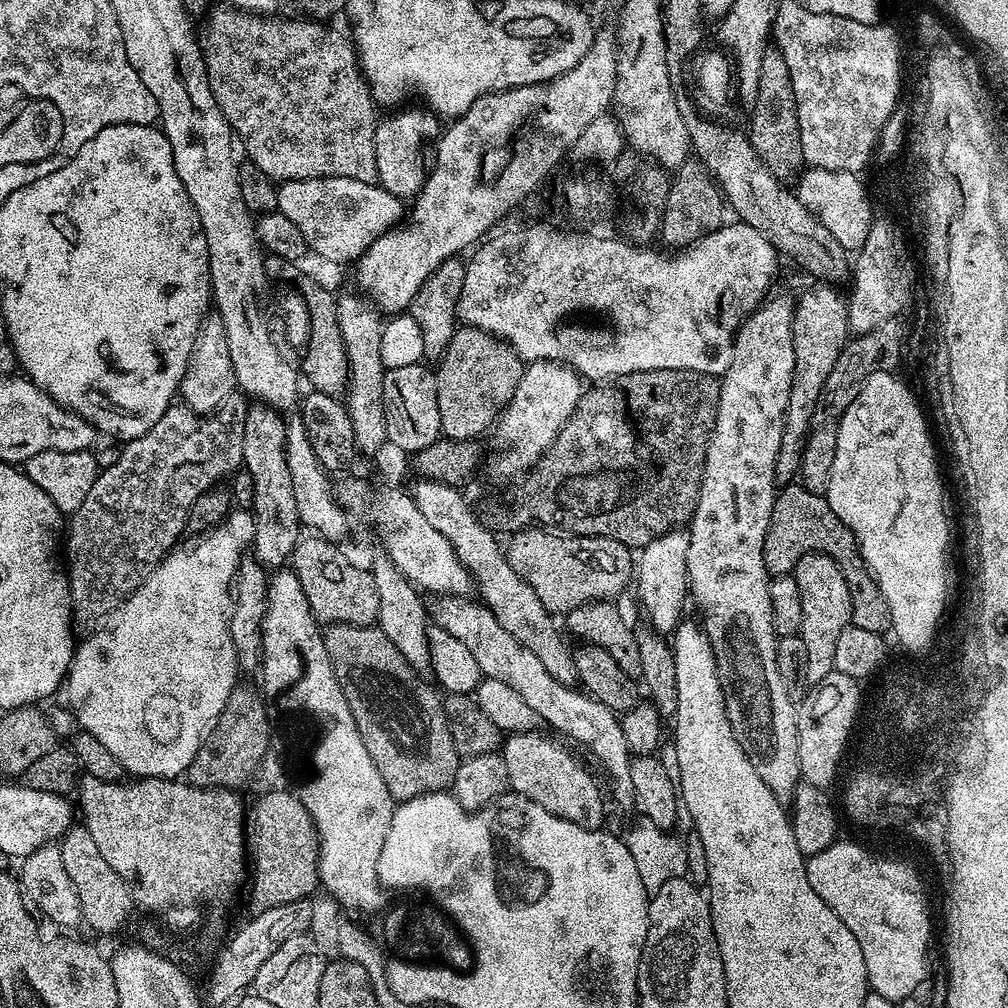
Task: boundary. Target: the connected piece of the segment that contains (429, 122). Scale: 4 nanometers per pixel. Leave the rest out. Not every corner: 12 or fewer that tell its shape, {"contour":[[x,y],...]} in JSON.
{"contour":[[427,107],[381,115],[377,181],[401,198],[424,185],[424,139],[437,131]]}

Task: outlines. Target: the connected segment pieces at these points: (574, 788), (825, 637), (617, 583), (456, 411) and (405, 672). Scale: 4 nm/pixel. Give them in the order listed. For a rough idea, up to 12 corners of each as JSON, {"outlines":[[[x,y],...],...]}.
{"outlines":[[[513,732],[511,791],[583,828],[600,828],[591,774],[541,732]],[[808,552],[794,566],[806,646],[804,684],[834,670],[852,619],[840,564]],[[536,526],[506,548],[551,614],[619,597],[633,553]],[[457,327],[437,364],[440,431],[471,441],[516,389],[509,343]],[[378,626],[326,654],[393,801],[445,791],[462,756],[437,689]]]}

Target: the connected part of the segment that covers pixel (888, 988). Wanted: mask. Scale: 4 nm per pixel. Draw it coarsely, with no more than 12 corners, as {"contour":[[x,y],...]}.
{"contour":[[844,838],[807,857],[814,894],[897,1002],[929,975],[919,874]]}

